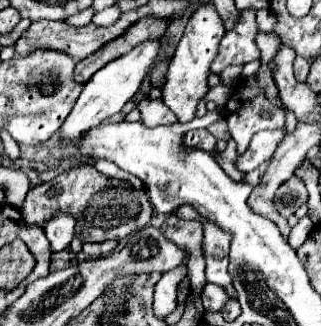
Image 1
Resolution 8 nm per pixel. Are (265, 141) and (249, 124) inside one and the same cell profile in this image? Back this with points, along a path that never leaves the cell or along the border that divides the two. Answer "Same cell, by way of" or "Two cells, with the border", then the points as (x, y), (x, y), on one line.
Two cells, with the border (239, 152), (243, 153), (247, 151), (247, 148), (249, 147), (249, 144), (251, 143), (253, 136), (257, 132), (265, 130), (276, 130), (285, 127)

